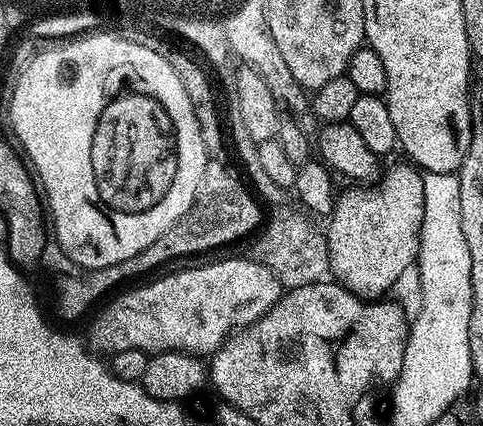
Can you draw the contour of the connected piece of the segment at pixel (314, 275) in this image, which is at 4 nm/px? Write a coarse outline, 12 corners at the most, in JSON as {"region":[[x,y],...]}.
{"region":[[258,142],[235,147],[269,205],[254,260],[288,290],[320,280],[328,238],[290,190],[271,182]]}

